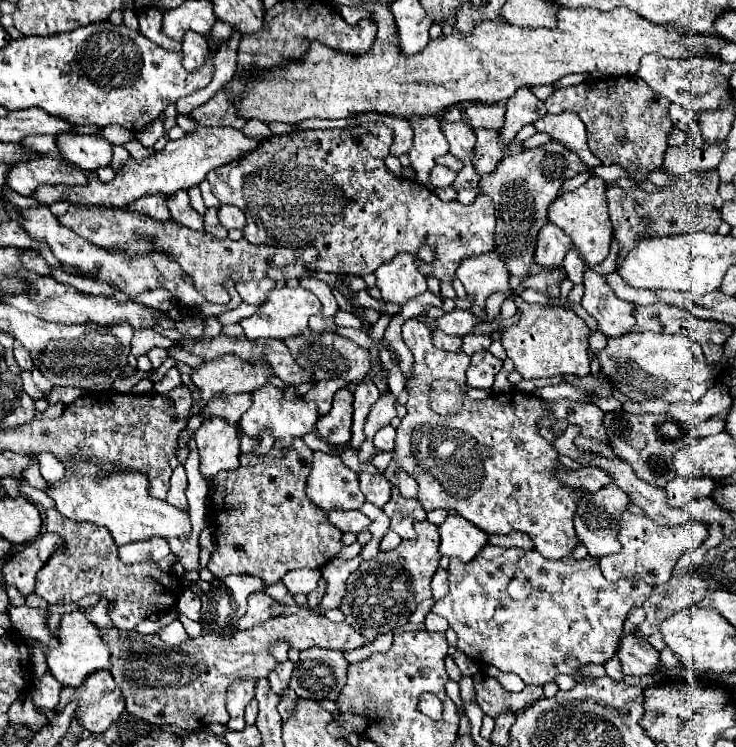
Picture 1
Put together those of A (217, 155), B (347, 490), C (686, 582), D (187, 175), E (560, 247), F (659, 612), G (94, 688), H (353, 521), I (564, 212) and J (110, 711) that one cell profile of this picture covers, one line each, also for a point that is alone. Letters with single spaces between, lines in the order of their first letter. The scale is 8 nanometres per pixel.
A D
B
C F
E
G J
H
I

